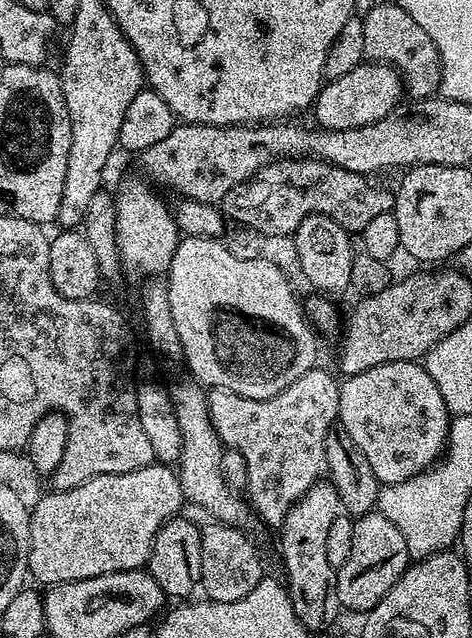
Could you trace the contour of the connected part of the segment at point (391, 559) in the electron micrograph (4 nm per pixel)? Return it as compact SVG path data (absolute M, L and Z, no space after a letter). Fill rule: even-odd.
M362 513L354 520L353 534L351 535L351 552L347 555L347 563L337 570L337 603L342 610L350 609L353 613L364 615L395 587L395 583L403 575L403 571L409 568L411 558L407 551L407 543L403 540L403 534L395 528L395 523L387 519L382 513Z

